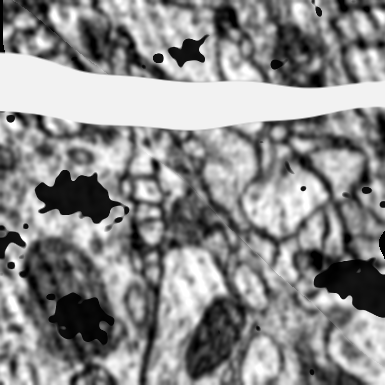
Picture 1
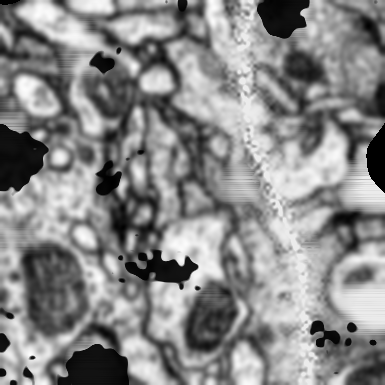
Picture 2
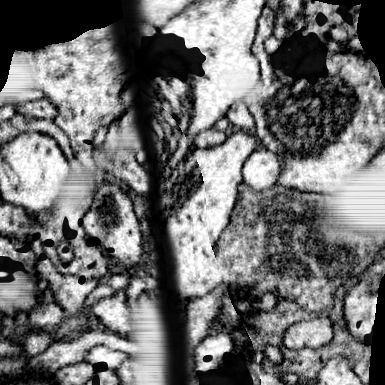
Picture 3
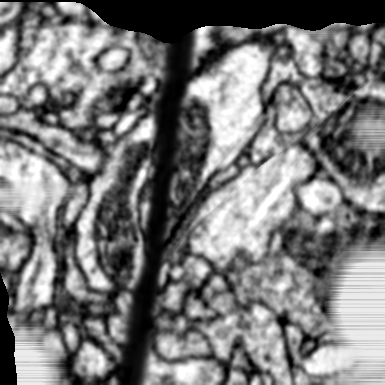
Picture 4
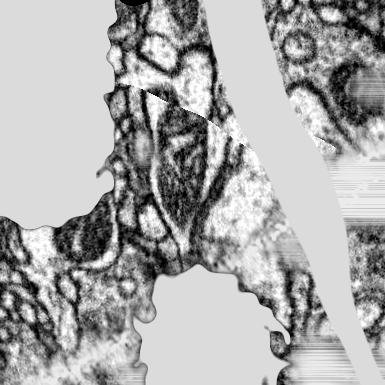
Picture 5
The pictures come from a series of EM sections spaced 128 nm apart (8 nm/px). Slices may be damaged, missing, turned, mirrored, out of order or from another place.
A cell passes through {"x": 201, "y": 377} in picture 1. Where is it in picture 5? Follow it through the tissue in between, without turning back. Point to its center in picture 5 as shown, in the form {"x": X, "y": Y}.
{"x": 245, "y": 195}

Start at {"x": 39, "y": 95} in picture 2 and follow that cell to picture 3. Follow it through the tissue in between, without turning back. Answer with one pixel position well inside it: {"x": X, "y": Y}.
{"x": 34, "y": 170}

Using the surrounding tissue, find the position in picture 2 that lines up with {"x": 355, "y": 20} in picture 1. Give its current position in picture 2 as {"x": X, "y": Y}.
{"x": 365, "y": 37}

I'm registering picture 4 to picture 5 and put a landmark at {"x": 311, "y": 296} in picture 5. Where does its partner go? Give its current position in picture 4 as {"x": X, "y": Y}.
{"x": 303, "y": 329}

